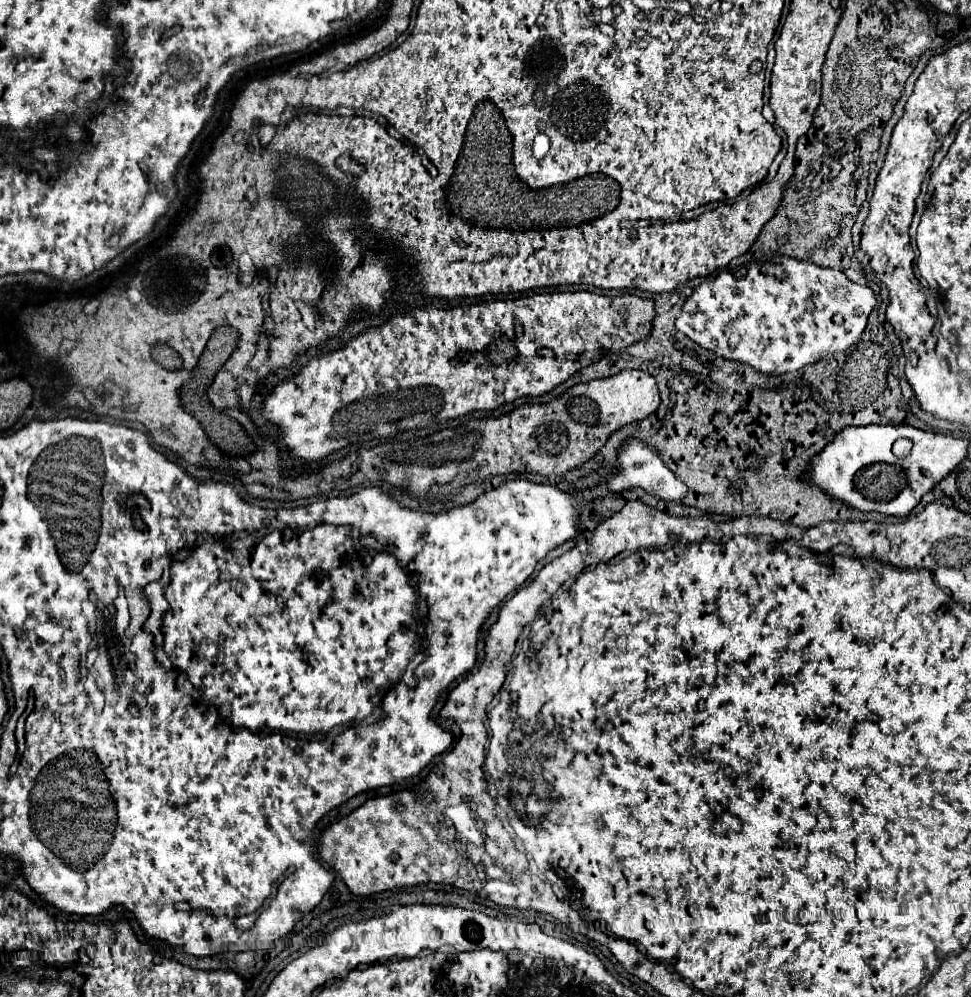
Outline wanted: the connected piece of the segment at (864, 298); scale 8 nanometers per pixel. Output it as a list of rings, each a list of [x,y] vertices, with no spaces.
[[[777,255],[777,259],[785,271],[781,279],[775,275],[763,275],[758,264],[750,264],[747,274],[741,279],[721,273],[713,281],[703,281],[685,301],[675,323],[677,329],[703,349],[729,361],[747,363],[755,371],[767,375],[801,371],[807,365],[835,359],[855,345],[865,331],[871,309],[875,307],[875,293],[865,285],[849,281],[839,269],[819,267],[811,261],[799,261],[789,255]]]

